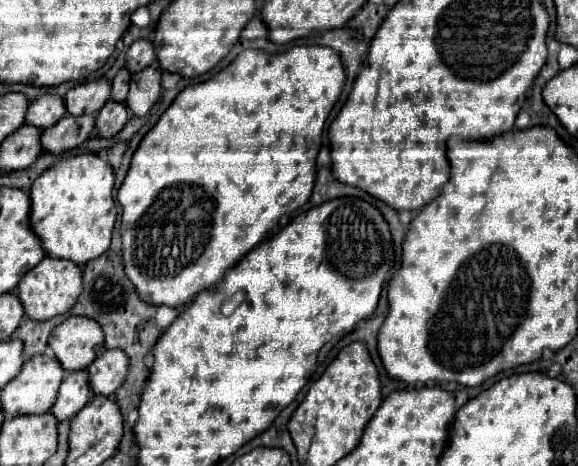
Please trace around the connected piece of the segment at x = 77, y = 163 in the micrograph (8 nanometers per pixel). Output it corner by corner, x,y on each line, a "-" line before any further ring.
98,154
60,160
34,180
30,190
30,224
40,238
46,256
84,266
108,250
118,214
112,200
112,188
112,166

